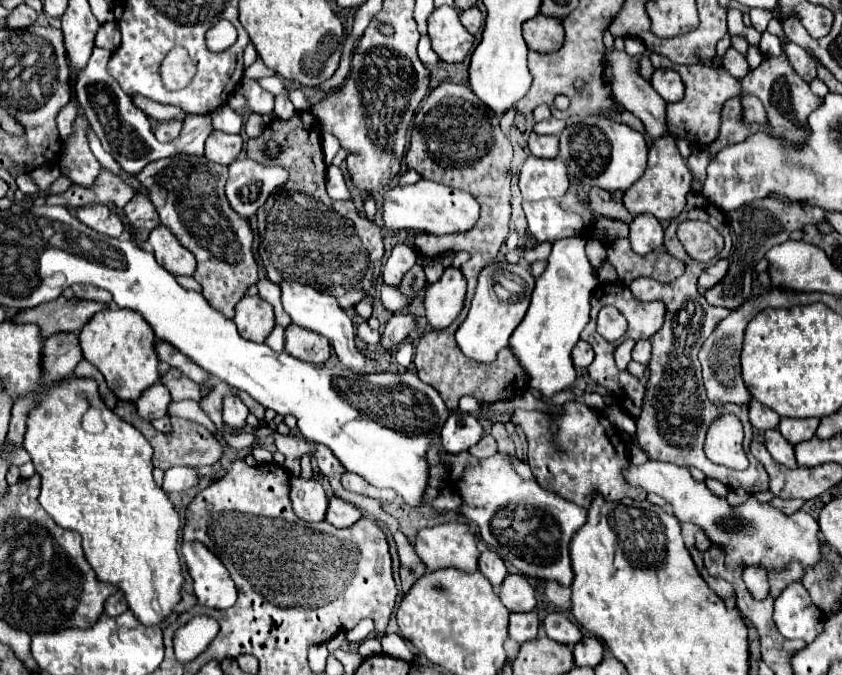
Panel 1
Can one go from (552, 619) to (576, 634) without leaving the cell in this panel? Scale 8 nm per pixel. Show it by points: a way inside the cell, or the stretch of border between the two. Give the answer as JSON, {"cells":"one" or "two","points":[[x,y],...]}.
{"cells":"one","points":[[564,622]]}

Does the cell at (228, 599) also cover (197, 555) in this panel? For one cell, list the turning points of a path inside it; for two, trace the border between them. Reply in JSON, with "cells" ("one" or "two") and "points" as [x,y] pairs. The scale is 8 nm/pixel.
{"cells":"one","points":[[208,575]]}

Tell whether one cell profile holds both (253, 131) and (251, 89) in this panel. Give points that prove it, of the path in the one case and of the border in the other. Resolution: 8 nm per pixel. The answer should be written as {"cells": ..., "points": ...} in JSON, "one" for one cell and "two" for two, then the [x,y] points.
{"cells":"two","points":[[247,113],[258,113],[258,115],[262,116]]}

